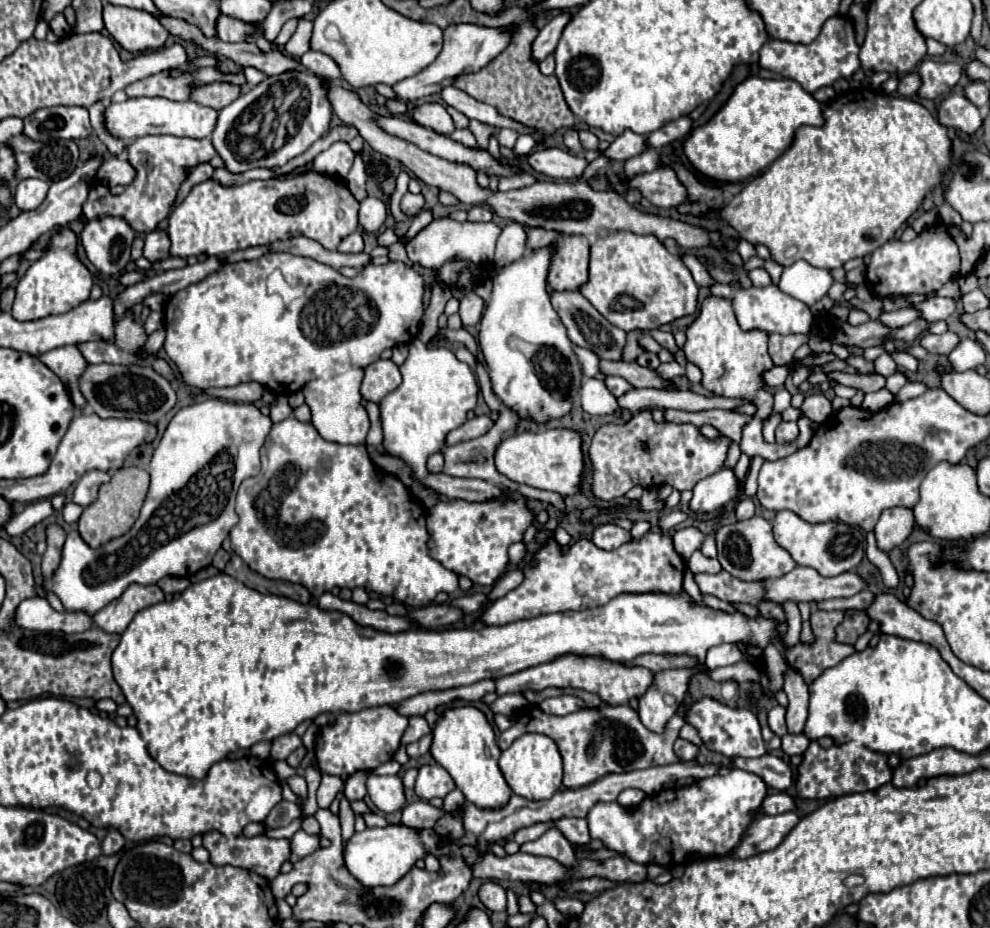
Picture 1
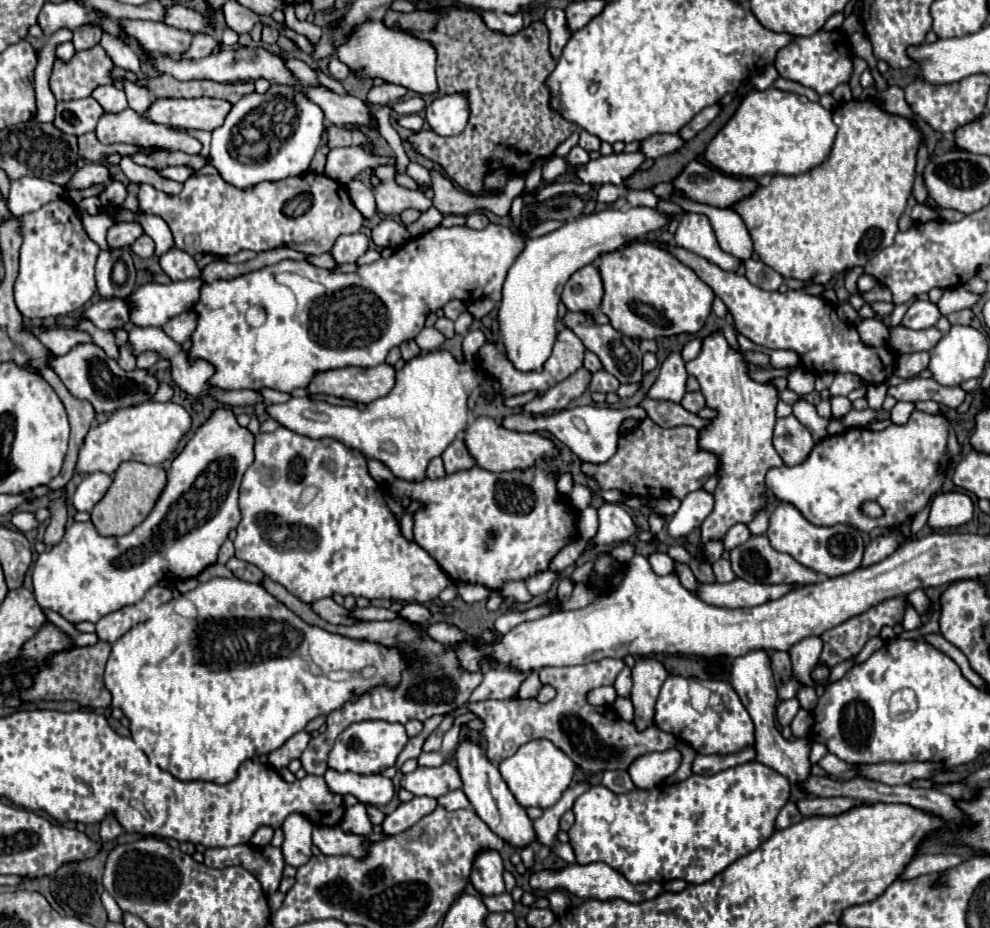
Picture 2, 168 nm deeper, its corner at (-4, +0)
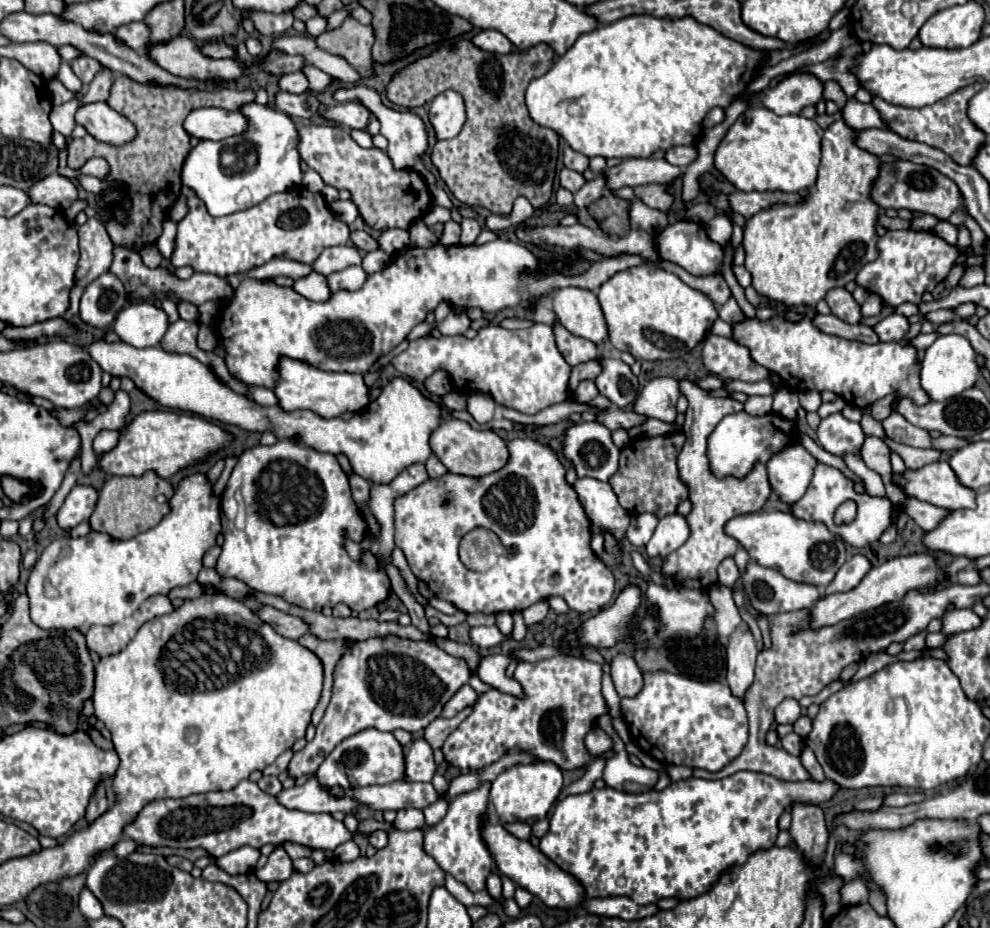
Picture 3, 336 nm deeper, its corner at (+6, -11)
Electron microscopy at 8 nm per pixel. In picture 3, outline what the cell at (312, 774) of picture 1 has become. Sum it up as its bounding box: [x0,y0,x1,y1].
[289,634,471,778]

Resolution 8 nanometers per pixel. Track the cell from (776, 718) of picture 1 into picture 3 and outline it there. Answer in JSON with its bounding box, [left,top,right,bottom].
[775,698,801,724]

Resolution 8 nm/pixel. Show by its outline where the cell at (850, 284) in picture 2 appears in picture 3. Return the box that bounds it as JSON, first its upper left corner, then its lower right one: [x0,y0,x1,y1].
[825,288,861,324]

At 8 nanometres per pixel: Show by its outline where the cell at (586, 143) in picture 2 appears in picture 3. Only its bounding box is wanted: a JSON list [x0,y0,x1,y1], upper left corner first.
[563,146,589,174]

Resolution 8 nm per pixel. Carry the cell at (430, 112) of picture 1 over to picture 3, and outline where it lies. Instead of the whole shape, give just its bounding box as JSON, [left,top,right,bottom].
[429,90,465,140]

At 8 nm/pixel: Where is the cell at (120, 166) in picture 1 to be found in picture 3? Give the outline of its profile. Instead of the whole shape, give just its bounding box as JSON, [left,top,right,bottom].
[27,174,77,210]

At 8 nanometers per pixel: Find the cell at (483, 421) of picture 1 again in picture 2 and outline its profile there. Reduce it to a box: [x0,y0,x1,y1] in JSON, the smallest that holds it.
[501,405,647,463]

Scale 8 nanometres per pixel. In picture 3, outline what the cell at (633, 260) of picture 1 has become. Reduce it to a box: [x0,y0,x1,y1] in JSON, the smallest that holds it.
[599,264,717,360]

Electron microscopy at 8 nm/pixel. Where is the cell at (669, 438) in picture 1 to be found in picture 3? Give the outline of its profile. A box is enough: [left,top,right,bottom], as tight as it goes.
[609,432,689,518]

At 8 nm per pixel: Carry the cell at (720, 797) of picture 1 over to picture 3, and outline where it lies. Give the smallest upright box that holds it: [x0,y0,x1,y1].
[539,772,837,904]

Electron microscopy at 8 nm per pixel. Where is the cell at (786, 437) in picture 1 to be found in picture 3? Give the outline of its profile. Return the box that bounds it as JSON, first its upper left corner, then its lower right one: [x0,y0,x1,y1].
[767,442,817,504]

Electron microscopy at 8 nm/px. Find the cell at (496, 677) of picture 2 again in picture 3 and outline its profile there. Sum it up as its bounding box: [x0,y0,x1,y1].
[441,686,479,718]

